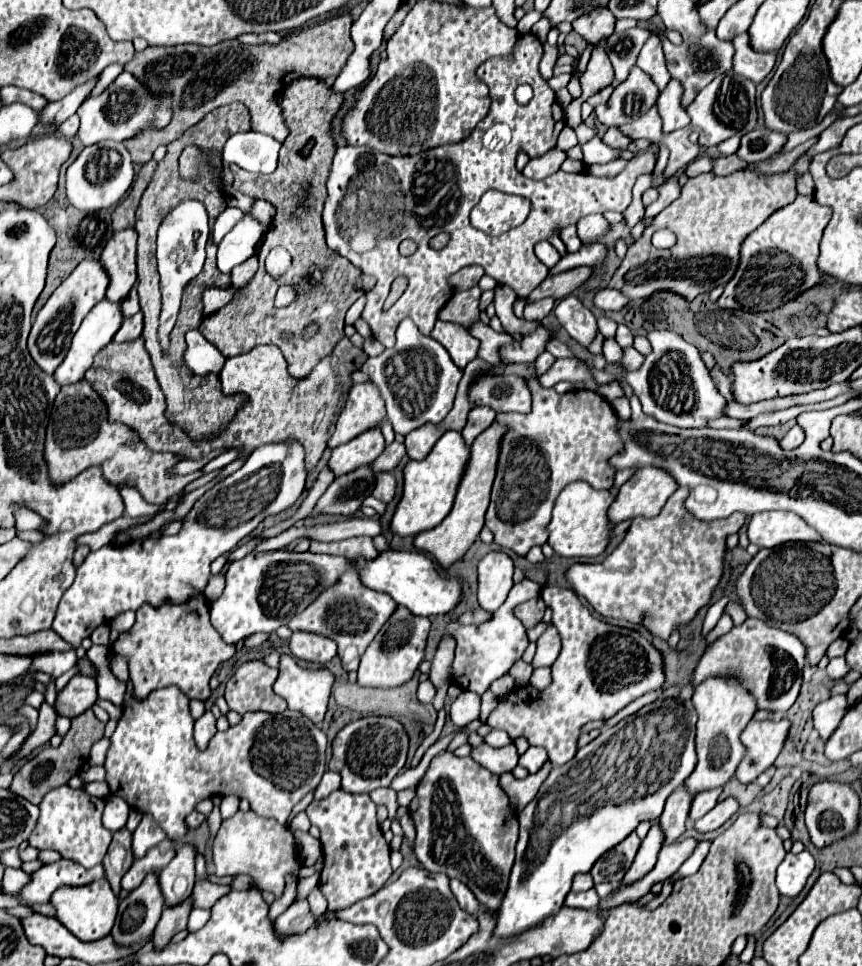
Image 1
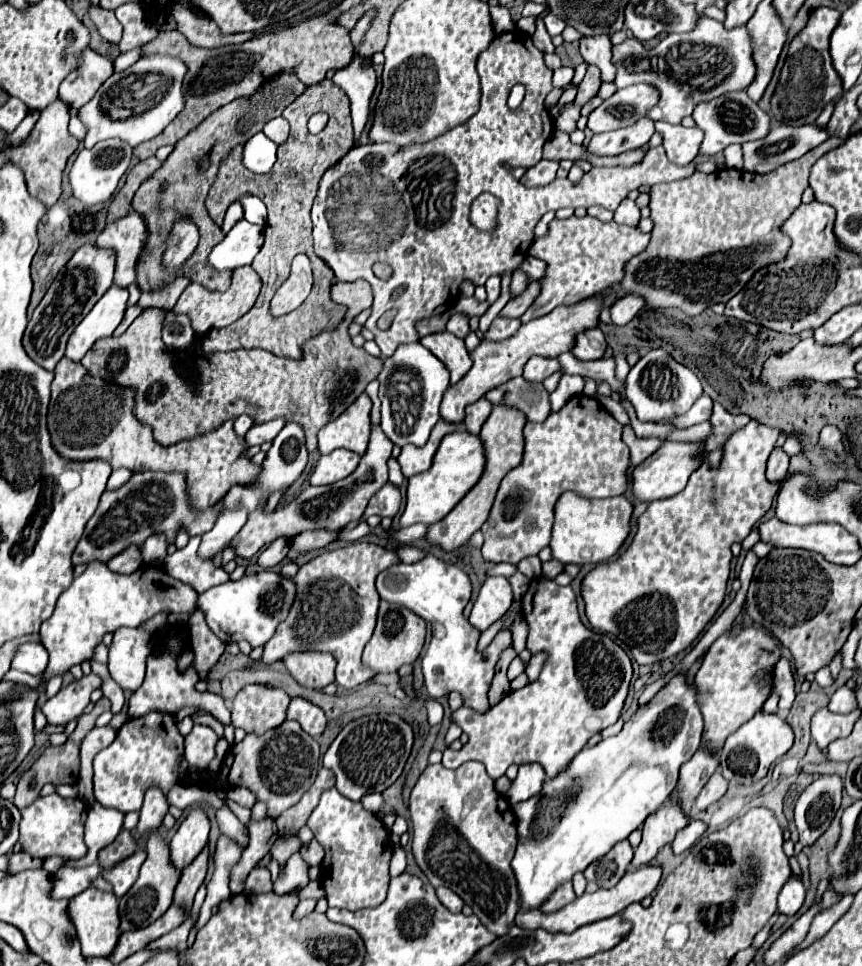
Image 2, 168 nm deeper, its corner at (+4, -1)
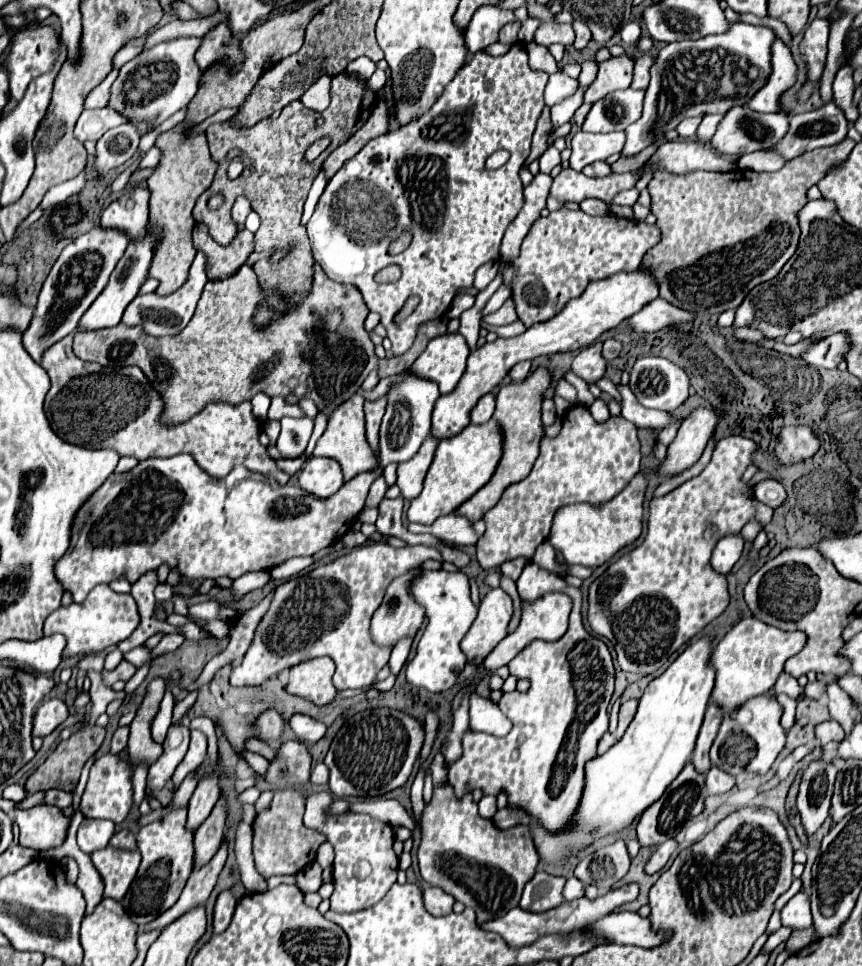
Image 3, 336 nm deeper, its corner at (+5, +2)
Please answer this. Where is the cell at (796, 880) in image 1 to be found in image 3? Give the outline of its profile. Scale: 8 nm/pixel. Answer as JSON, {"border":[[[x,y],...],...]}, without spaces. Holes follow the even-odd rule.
{"border":[[[796,894],[788,900],[788,904],[782,908],[782,924],[790,926],[794,930],[808,928],[812,924],[812,912],[810,902],[804,894]]]}

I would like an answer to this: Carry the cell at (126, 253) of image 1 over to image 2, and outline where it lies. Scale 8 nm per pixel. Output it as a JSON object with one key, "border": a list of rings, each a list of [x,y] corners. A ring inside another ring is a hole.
{"border":[[[129,211],[125,217],[107,223],[97,237],[97,247],[111,247],[117,253],[115,283],[127,287],[135,281],[135,265],[145,249],[149,229],[145,217],[137,211]]]}

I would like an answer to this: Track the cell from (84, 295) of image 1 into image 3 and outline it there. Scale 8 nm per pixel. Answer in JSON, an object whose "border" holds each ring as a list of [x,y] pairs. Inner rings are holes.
{"border":[[[96,226],[88,234],[78,236],[74,242],[70,242],[62,250],[62,254],[58,256],[56,264],[52,266],[52,270],[42,286],[38,304],[34,308],[32,324],[24,332],[24,348],[36,362],[42,362],[44,352],[52,344],[56,344],[58,340],[62,340],[70,332],[74,332],[82,314],[92,306],[92,302],[98,298],[98,294],[106,288],[108,276],[112,274],[114,266],[122,258],[126,246],[128,246],[128,238],[122,232],[104,230],[104,228]]]}

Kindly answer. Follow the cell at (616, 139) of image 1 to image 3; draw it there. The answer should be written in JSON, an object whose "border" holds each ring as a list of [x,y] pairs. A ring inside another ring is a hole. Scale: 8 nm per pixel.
{"border":[[[652,144],[652,148],[646,148],[644,152],[638,152],[636,156],[626,156],[626,158],[618,158],[614,164],[610,164],[612,172],[630,172],[630,170],[638,170],[656,150],[656,144]]]}

